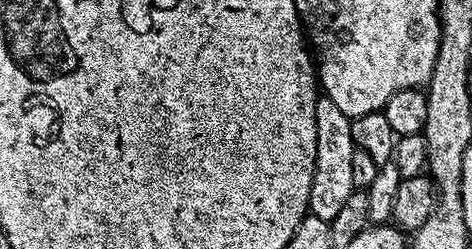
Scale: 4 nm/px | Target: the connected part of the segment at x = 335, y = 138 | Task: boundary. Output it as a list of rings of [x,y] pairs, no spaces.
[[[325,96],[317,100],[317,160],[313,172],[313,188],[309,188],[308,211],[317,220],[330,222],[337,212],[348,202],[349,196],[356,193],[353,184],[353,152],[356,150],[353,140],[351,119]]]

